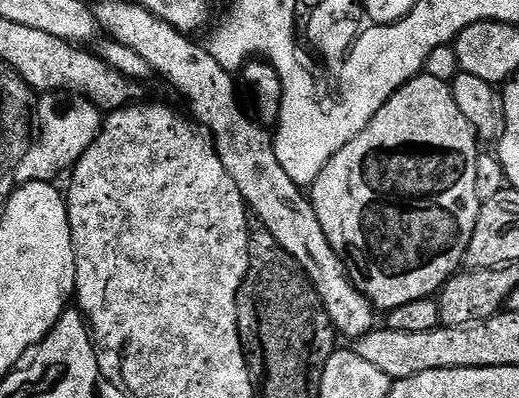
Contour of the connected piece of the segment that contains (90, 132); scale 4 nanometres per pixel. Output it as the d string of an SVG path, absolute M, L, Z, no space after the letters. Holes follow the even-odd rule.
M64 91L50 93L47 94L46 99L37 100L34 112L37 122L43 128L39 130L39 136L35 138L32 150L26 155L26 159L22 159L16 176L21 182L46 181L52 183L57 180L55 177L63 169L65 171L71 170L80 160L81 155L92 146L97 133L102 128L102 113L95 105L86 103L83 97L69 95ZM46 101L49 101L49 103ZM55 105L65 105L66 108L73 109L72 117L56 117ZM44 126L52 127L46 130Z

